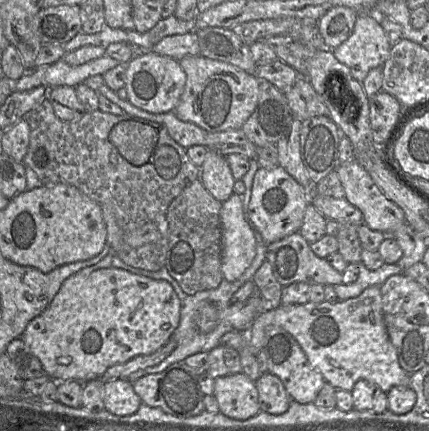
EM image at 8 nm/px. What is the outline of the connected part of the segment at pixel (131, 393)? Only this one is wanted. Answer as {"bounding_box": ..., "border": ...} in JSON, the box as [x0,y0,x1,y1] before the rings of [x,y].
{"bounding_box":[103,379,141,415],"border":[[[113,379],[103,383],[104,409],[116,415],[134,413],[141,399],[128,379]]]}

